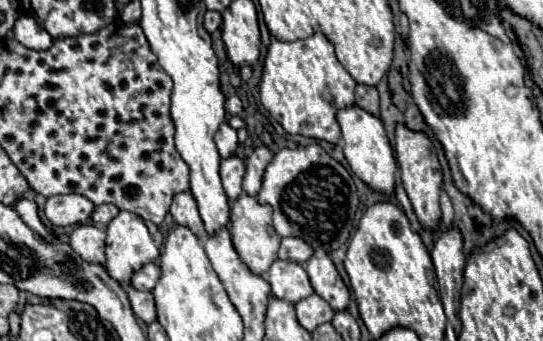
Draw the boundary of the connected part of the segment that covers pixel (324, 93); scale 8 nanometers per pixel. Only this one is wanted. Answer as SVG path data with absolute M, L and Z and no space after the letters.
M322 32L296 42L272 38L264 60L260 98L270 116L276 118L288 134L302 134L306 138L338 144L340 126L336 122L336 112L354 106L354 88L356 82L338 62L334 46Z

